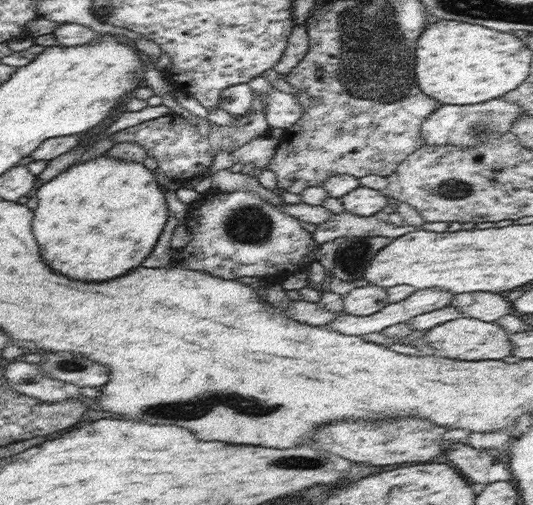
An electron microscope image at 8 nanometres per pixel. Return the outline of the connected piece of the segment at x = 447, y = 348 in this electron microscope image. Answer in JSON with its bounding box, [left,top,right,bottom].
[424,316,512,361]

